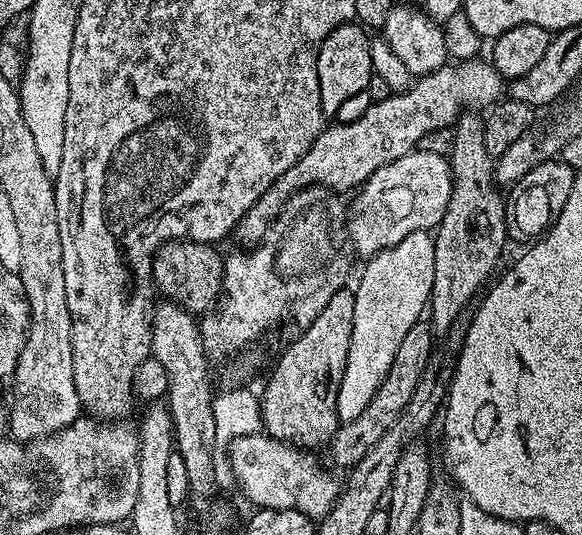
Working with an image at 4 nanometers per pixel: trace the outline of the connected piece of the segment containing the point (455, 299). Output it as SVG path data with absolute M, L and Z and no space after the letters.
M467 110L453 124L452 131L454 141L448 159L454 185L448 210L444 210L444 218L433 233L434 281L428 305L428 321L438 338L459 323L458 315L475 303L484 285L495 275L494 267L508 245L506 201L503 193L492 185L496 160L484 146L482 116Z

